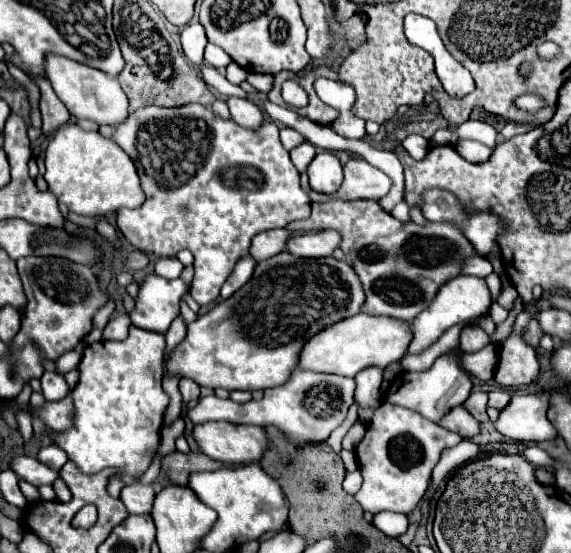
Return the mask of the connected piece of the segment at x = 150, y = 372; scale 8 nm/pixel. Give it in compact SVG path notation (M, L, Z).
M137 326L129 328L127 340L91 344L79 364L79 382L73 390L75 426L65 434L51 432L53 444L61 446L85 474L95 474L115 466L125 474L139 478L153 462L153 450L159 444L163 412L169 396L161 386L165 336Z

